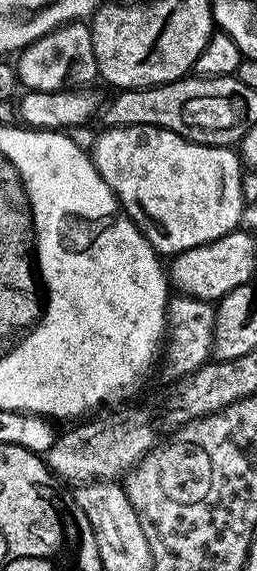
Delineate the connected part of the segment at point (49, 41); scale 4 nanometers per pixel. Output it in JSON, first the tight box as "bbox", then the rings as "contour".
{"bbox":[17,21,100,94],"contour":[[[86,21],[69,22],[49,32],[49,36],[37,40],[18,55],[17,69],[22,89],[33,94],[56,94],[94,87],[100,76],[90,25]]]}

